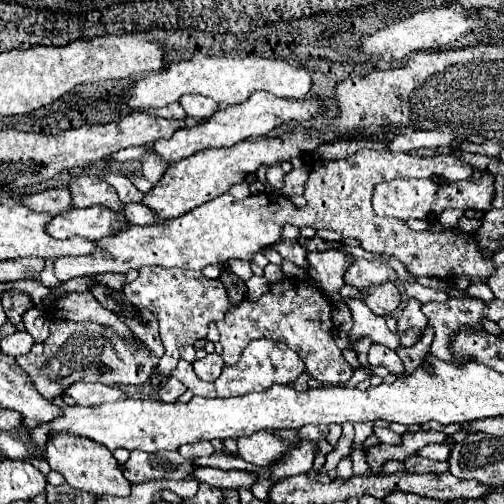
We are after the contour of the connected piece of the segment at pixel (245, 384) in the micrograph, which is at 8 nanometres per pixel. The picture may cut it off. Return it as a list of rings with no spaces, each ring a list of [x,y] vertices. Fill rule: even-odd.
[[[260,338],[260,340],[254,340],[246,346],[238,364],[224,366],[220,378],[214,382],[214,386],[216,386],[216,392],[220,398],[248,394],[248,392],[262,392],[262,390],[268,390],[274,382],[288,384],[288,386],[294,384],[298,380],[298,376],[304,372],[304,368],[306,366],[302,364],[300,356],[294,350],[290,350],[286,344]]]

